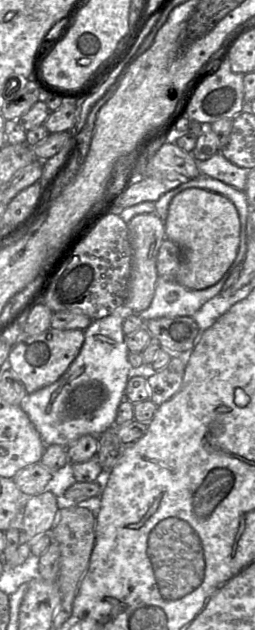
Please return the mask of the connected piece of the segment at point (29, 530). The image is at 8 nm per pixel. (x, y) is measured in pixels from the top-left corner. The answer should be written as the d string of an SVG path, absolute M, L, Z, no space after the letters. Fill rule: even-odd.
M45 490L26 499L22 514L22 530L28 540L50 531L58 518L57 496Z

